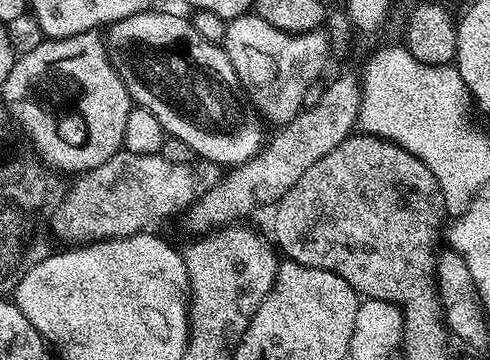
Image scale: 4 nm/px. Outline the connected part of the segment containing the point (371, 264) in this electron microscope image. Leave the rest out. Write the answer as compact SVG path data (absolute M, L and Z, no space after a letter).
M362 131L346 137L325 159L317 159L317 163L293 183L273 211L273 241L286 260L333 271L356 291L362 290L367 281L367 297L394 301L400 307L407 301L411 301L411 305L431 301L435 289L435 259L441 245L439 232L445 222L443 192L437 179L433 179L433 171L395 142Z

